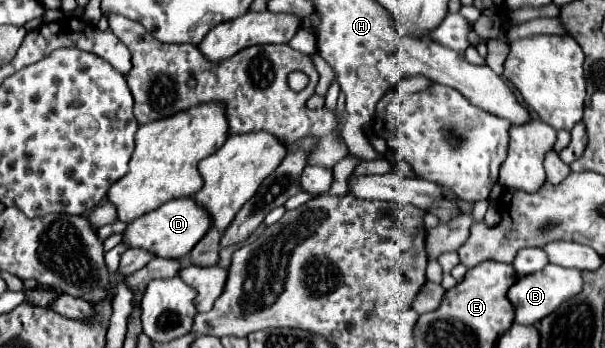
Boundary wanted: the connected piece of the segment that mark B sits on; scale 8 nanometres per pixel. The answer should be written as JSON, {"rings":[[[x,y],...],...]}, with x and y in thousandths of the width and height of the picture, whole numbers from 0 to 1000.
{"rings":[[[906,759],[893,782],[856,799],[856,810],[843,828],[840,856],[843,856],[843,868],[850,874],[850,891],[853,891],[850,925],[856,925],[856,931],[886,931],[896,914],[902,914],[906,902],[912,902],[916,891],[922,891],[922,879],[929,879],[929,868],[955,851],[959,839],[962,839],[962,782],[959,776]]]}

